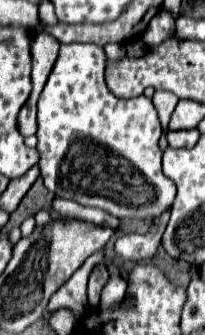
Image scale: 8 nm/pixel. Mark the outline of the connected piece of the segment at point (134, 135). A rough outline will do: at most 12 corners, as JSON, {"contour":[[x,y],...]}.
{"contour":[[61,44],[37,104],[45,188],[117,218],[169,210],[147,96]]}

